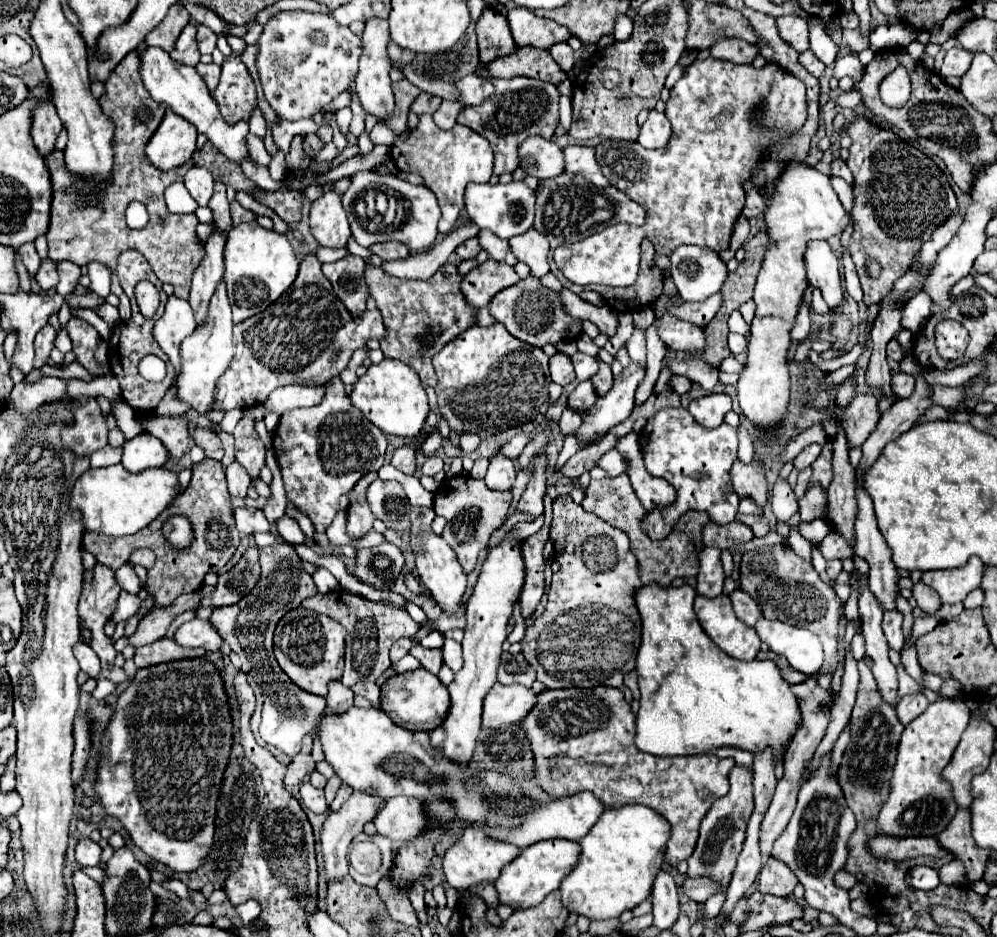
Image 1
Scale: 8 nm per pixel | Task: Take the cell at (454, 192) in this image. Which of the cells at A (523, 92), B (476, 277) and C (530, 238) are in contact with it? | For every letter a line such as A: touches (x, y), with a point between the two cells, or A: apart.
A: touches (485, 138)
B: apart
C: apart

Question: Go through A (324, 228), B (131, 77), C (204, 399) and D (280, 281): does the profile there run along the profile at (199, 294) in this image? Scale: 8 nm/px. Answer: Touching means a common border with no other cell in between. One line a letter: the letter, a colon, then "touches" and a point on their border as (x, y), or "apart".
A: apart
B: touches (195, 271)
C: touches (208, 305)
D: touches (223, 259)

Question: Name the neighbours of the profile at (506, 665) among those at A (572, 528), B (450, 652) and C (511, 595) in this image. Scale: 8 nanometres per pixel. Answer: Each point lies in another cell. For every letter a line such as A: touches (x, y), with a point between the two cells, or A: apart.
A: touches (530, 664)
B: apart
C: touches (498, 666)

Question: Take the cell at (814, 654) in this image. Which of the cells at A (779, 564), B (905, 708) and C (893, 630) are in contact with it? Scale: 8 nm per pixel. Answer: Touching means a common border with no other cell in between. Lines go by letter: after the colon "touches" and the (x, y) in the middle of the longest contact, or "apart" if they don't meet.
A: touches (802, 628)
B: apart
C: apart

